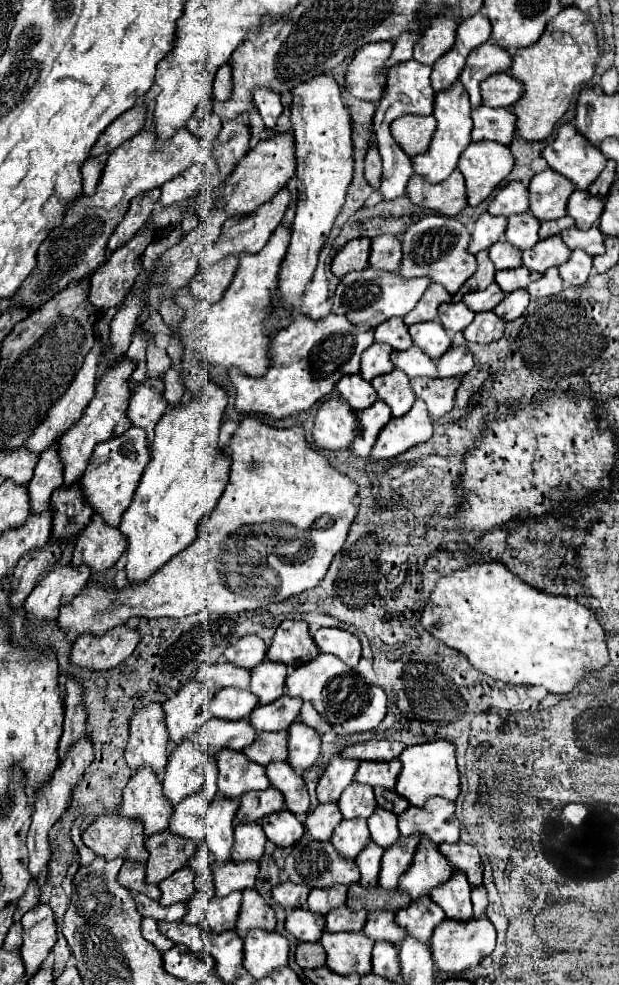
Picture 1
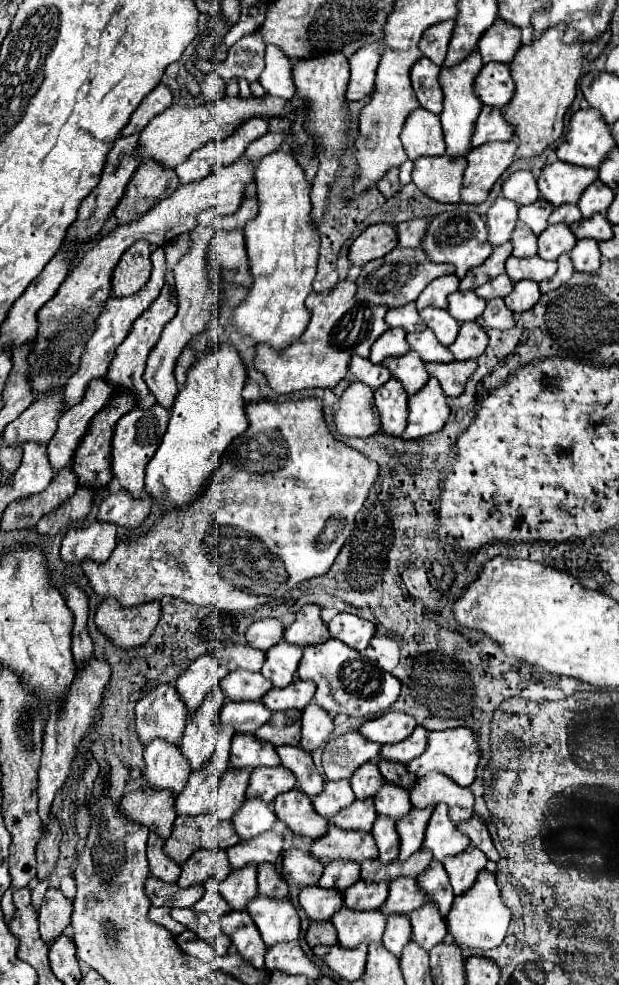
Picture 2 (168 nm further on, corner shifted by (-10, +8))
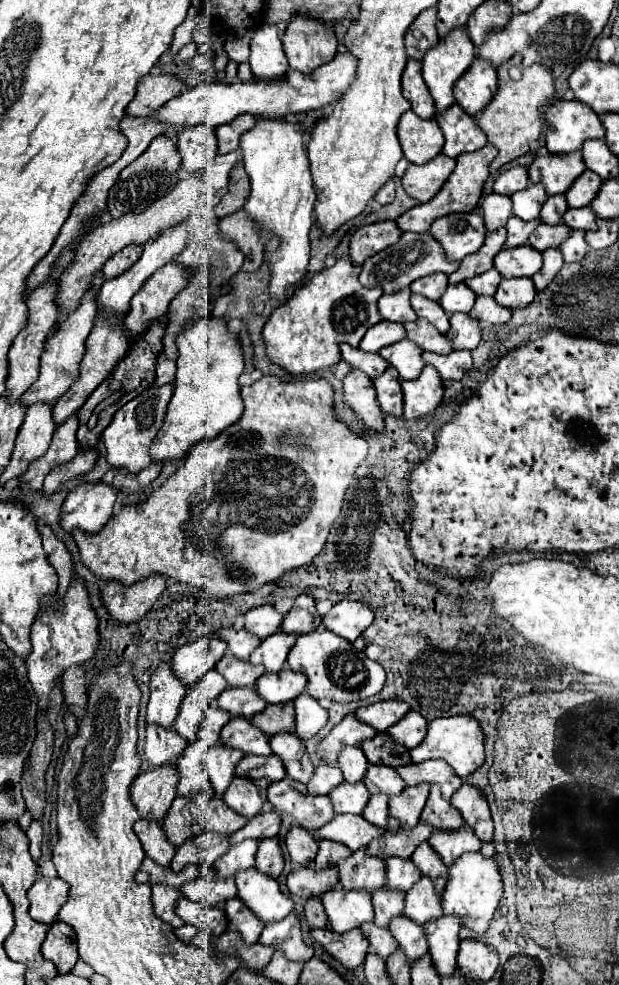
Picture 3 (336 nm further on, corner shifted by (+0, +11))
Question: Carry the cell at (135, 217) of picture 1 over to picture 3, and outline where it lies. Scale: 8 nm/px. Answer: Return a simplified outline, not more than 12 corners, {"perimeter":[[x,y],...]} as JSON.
{"perimeter":[[157,136],[109,190],[111,218],[177,184],[175,138]]}

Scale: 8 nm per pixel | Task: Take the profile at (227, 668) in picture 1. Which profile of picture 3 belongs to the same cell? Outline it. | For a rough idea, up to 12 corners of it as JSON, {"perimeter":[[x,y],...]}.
{"perimeter":[[219,630],[229,652],[249,662],[261,644],[245,630]]}

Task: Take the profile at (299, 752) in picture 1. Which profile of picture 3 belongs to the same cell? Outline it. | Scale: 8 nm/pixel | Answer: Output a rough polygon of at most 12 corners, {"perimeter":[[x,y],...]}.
{"perimeter":[[295,698],[295,734],[307,742],[327,724],[315,698]]}

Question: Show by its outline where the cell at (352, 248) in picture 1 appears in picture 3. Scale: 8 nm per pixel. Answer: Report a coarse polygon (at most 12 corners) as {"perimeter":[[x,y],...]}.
{"perimeter":[[395,222],[359,228],[349,246],[353,266],[395,244]]}

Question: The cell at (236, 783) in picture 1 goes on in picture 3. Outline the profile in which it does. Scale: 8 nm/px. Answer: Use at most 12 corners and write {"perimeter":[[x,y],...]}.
{"perimeter":[[247,718],[221,730],[221,744],[243,754],[271,754],[269,736]]}

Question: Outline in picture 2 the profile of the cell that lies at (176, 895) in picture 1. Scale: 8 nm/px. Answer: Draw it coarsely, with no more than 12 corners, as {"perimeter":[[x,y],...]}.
{"perimeter":[[212,849],[195,851],[183,865],[179,887],[201,885],[215,873]]}

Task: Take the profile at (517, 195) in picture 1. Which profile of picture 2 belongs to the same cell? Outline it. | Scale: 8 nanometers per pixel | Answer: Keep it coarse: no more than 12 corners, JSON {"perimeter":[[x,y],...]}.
{"perimeter":[[515,171],[503,183],[503,197],[517,205],[539,199],[531,171]]}

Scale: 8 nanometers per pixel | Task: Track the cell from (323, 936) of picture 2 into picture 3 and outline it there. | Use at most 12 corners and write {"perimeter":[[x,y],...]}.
{"perimeter":[[319,898],[305,902],[309,928],[325,928],[325,914]]}

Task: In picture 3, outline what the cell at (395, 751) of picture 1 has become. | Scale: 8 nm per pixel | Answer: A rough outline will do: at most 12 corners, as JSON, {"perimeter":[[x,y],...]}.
{"perimeter":[[381,700],[355,718],[381,732],[407,712],[405,702]]}

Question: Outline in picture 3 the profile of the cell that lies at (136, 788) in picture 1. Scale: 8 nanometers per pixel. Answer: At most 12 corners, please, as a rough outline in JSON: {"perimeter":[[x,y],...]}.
{"perimeter":[[147,726],[145,756],[175,764],[187,742],[175,730]]}

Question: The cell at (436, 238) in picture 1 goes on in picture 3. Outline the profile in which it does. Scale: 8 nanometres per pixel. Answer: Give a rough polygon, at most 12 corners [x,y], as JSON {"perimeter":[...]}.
{"perimeter":[[475,212],[437,218],[429,234],[449,262],[477,252],[487,236]]}

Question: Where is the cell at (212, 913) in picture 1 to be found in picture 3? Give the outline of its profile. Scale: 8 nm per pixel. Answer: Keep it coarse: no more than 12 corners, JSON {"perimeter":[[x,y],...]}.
{"perimeter":[[241,842],[215,862],[217,876],[233,878],[255,864],[257,842]]}

